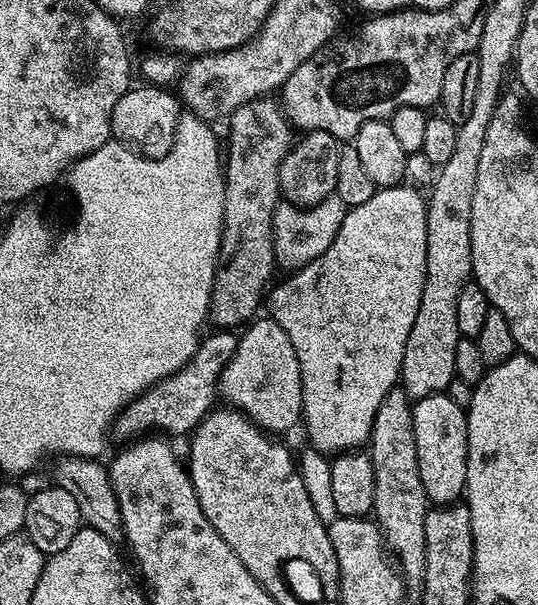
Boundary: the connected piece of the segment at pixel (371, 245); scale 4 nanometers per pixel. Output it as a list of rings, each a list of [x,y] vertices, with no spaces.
[[[407,184],[387,186],[375,189],[372,200],[359,206],[351,206],[345,211],[343,222],[336,232],[335,239],[322,255],[316,256],[306,266],[293,271],[277,286],[271,285],[268,290],[269,317],[274,319],[280,328],[284,328],[288,340],[292,340],[292,348],[296,348],[296,360],[300,360],[300,376],[302,377],[302,422],[306,426],[306,434],[310,437],[309,445],[321,450],[327,456],[337,456],[343,452],[354,452],[361,444],[369,443],[372,432],[372,420],[376,420],[376,408],[388,396],[388,392],[399,385],[404,360],[404,344],[408,344],[408,332],[412,332],[412,324],[416,324],[416,312],[420,312],[420,296],[424,292],[424,276],[426,275],[426,249],[428,248],[428,228],[426,227],[427,199],[418,190]]]

